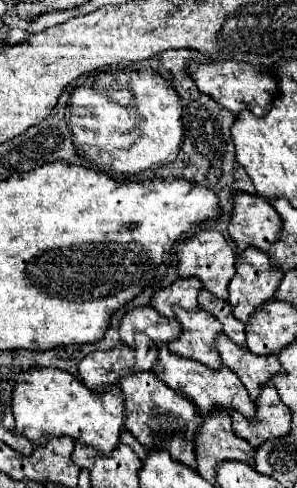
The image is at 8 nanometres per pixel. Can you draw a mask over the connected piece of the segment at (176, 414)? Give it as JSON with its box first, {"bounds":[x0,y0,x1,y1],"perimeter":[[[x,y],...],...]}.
{"bounds":[119,373,201,469],"perimeter":[[[131,373],[119,381],[119,387],[127,405],[127,431],[147,449],[147,451],[169,451],[177,463],[197,469],[195,461],[195,433],[201,427],[201,413],[195,403],[185,395],[167,387],[155,373]]]}

